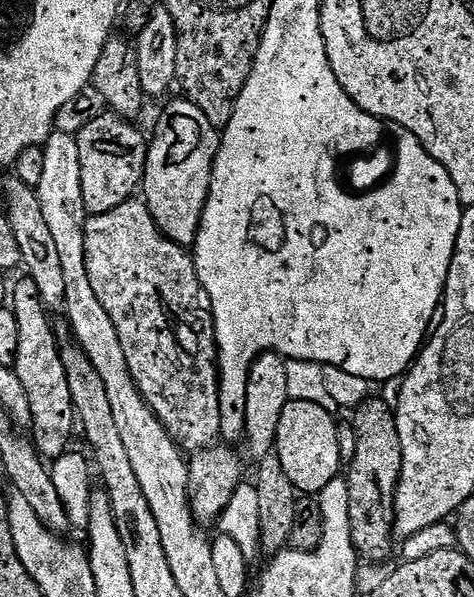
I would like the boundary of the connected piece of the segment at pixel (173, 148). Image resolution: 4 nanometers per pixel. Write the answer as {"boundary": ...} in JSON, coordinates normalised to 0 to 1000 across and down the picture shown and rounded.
{"boundary":[[[390,161],[373,162],[361,162],[361,171],[344,181],[325,231],[321,224],[314,233],[295,325],[342,394],[376,412],[401,415],[426,379],[426,357],[460,260],[464,218],[443,206],[430,188],[422,188],[411,171]]]}

